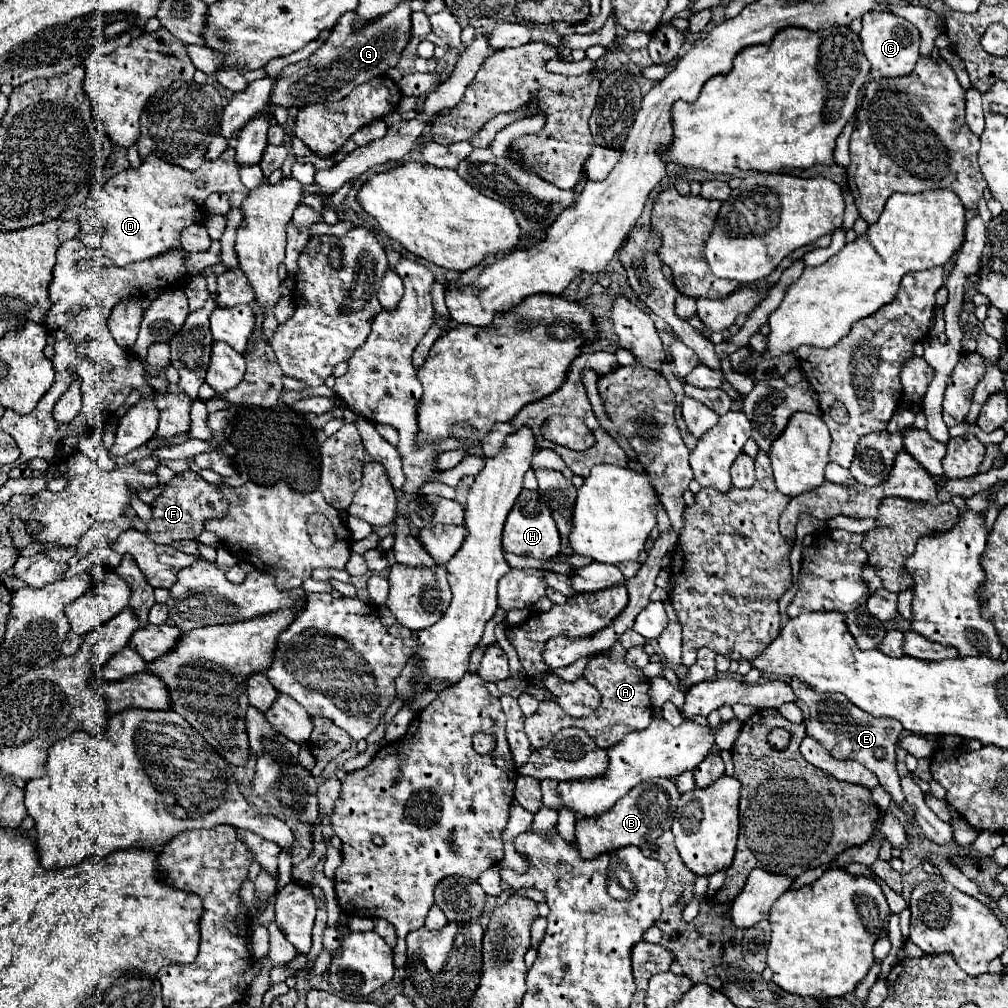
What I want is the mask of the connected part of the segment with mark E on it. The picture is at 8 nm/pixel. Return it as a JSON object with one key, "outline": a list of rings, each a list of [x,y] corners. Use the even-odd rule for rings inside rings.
{"outline":[[[792,679],[790,687],[798,695],[800,701],[804,701],[810,707],[810,723],[806,725],[806,733],[812,735],[816,741],[820,741],[836,759],[850,759],[862,763],[866,769],[876,773],[880,779],[880,785],[892,795],[896,805],[904,805],[904,795],[900,789],[900,777],[896,771],[896,743],[900,741],[902,723],[896,719],[874,719],[872,715],[866,715],[866,711],[858,711],[852,703],[846,703],[844,695],[834,693],[816,693],[810,691],[804,683],[798,683],[798,679]]]}

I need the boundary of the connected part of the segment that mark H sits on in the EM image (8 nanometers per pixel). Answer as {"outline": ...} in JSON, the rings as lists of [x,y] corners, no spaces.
{"outline":[[[524,489],[518,495],[518,499],[506,519],[506,525],[504,525],[502,547],[508,553],[520,555],[520,557],[534,557],[534,559],[552,559],[554,555],[560,553],[560,535],[558,535],[556,523],[552,519],[550,509],[546,507],[546,503],[542,503],[542,497],[538,495],[538,491]]]}

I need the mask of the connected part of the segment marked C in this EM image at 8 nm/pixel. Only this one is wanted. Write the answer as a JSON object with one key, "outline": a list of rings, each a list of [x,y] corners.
{"outline":[[[872,11],[866,13],[862,17],[864,25],[860,31],[860,39],[862,39],[862,47],[864,47],[864,55],[868,57],[868,61],[872,63],[872,79],[880,79],[880,77],[900,77],[906,73],[912,73],[920,53],[918,53],[918,45],[920,45],[920,31],[906,19],[892,15],[890,11]]]}

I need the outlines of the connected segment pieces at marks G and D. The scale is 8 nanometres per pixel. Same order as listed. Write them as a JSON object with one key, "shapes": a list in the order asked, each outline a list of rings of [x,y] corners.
{"shapes":[[[[400,3],[392,13],[384,15],[384,19],[376,19],[362,29],[354,29],[354,11],[348,11],[340,17],[332,37],[306,61],[288,65],[282,69],[282,75],[274,79],[274,91],[270,95],[270,107],[266,111],[274,111],[276,105],[310,105],[310,103],[326,103],[344,99],[354,87],[380,77],[386,69],[396,67],[402,49],[406,47],[406,35],[410,35],[410,3]]],[[[228,147],[218,159],[206,161],[196,171],[188,171],[162,161],[156,155],[148,155],[138,169],[120,171],[116,177],[108,179],[98,189],[94,209],[108,223],[108,231],[100,243],[100,248],[88,248],[92,249],[92,253],[106,257],[108,263],[114,261],[114,265],[118,267],[158,257],[172,249],[180,249],[182,229],[196,223],[194,215],[202,209],[210,193],[228,195],[234,207],[240,207],[246,199],[248,189],[240,181],[234,157],[236,151]]]]}

